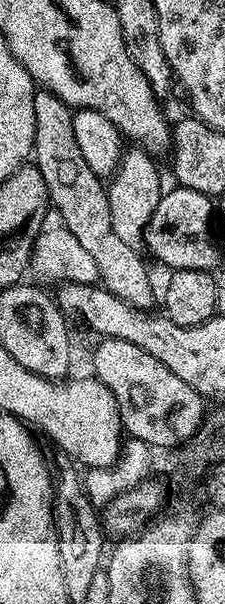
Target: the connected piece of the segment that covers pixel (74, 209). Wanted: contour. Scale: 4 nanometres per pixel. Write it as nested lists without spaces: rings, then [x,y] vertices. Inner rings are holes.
[[[38,89],[34,92],[34,100],[32,101],[32,110],[36,113],[36,133],[34,134],[34,150],[32,152],[32,163],[40,169],[40,177],[44,177],[44,185],[48,185],[48,193],[50,194],[50,207],[53,210],[58,210],[61,226],[68,229],[68,233],[72,233],[72,237],[76,237],[76,241],[80,241],[83,249],[88,249],[88,253],[92,253],[92,257],[96,261],[96,269],[98,270],[98,278],[101,286],[105,287],[107,291],[111,291],[120,301],[124,301],[128,305],[132,305],[137,311],[149,311],[155,305],[154,303],[154,287],[150,284],[150,271],[146,268],[146,263],[142,260],[143,252],[139,248],[128,245],[123,239],[112,230],[112,217],[108,213],[108,197],[106,196],[107,184],[103,182],[99,175],[92,171],[91,166],[84,161],[83,154],[80,153],[79,143],[75,138],[75,130],[72,129],[74,111],[67,103],[60,101],[60,97],[56,97],[56,93],[47,91],[45,89]]]

